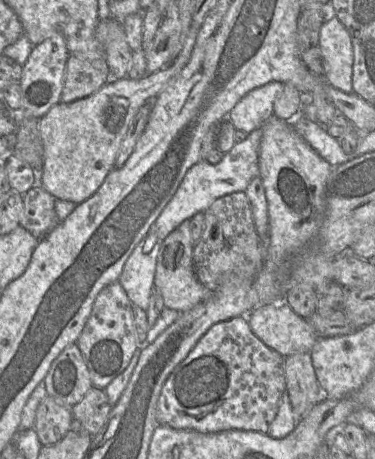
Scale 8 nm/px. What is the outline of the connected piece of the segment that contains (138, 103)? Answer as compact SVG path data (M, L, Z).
M190 27L189 34L185 39L182 50L177 56L177 58L173 60L169 65L162 68L161 70L156 71L152 74L146 74L143 78L138 80L133 80L130 78L111 79L104 86L102 86L98 91L96 91L95 93L91 94L88 97L73 101L71 103L59 102L53 107L51 107L49 111L39 120L39 124L38 124L39 134L44 147L44 165L41 171L41 178L39 180L39 185L42 186L47 192L49 192L55 199L67 200L75 204L82 203L85 200L87 200L89 197L91 197L102 185L104 179L109 174L109 172L115 167L115 160L116 160L119 148L121 146L121 143L138 110L145 103L151 102L167 86L167 84L181 72L181 70L189 62L194 44L196 42L197 32L198 30L191 30L191 27Z

